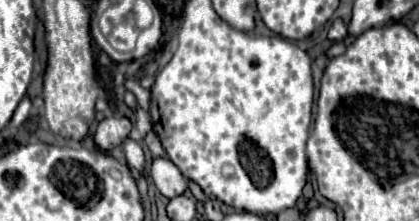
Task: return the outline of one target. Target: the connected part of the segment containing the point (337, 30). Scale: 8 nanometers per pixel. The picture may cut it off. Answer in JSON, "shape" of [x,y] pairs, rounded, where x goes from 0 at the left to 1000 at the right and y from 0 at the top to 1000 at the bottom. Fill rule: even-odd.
{"shape":[[[800,86],[795,113],[790,113],[790,131],[785,131],[785,149],[780,149],[780,167],[785,167],[790,186],[819,186],[823,158],[828,158],[823,104],[819,104],[814,86]]]}

